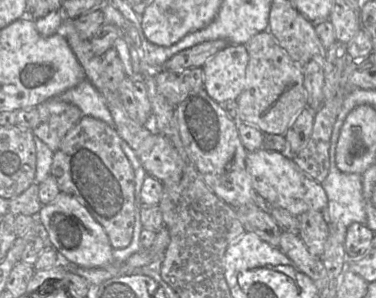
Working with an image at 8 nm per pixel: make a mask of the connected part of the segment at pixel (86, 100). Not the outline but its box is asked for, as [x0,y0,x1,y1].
[52,79,115,128]

